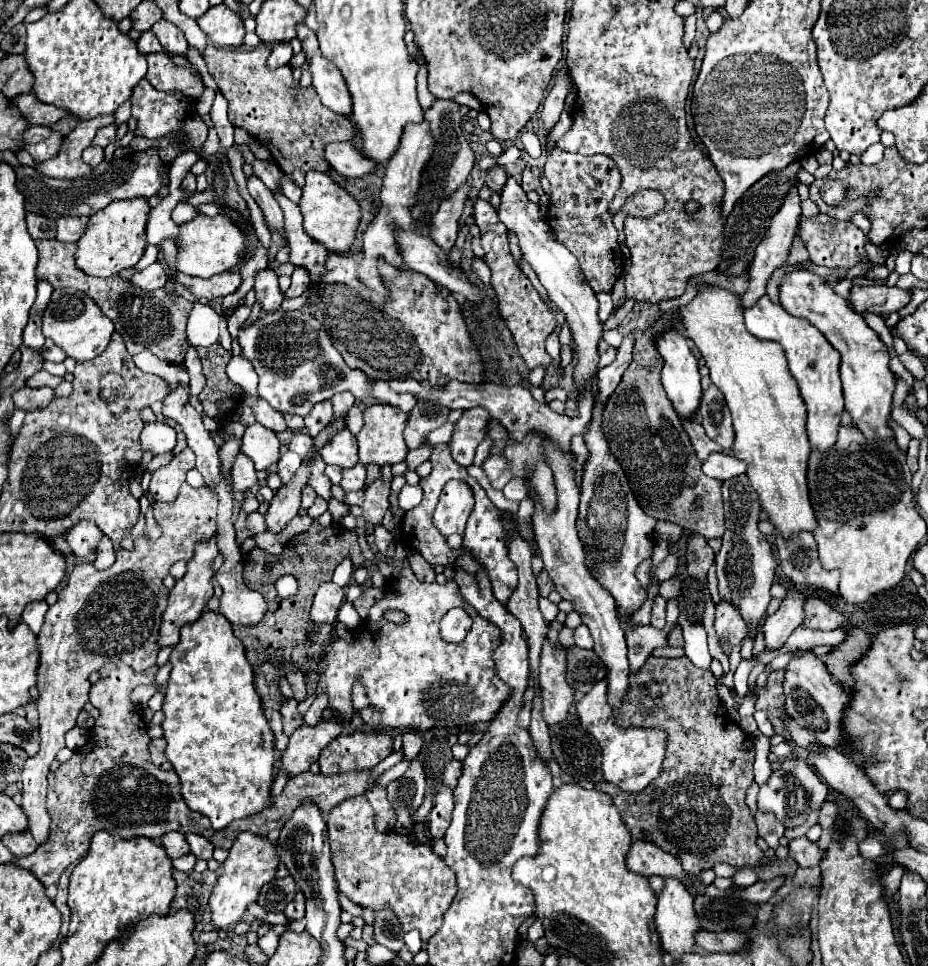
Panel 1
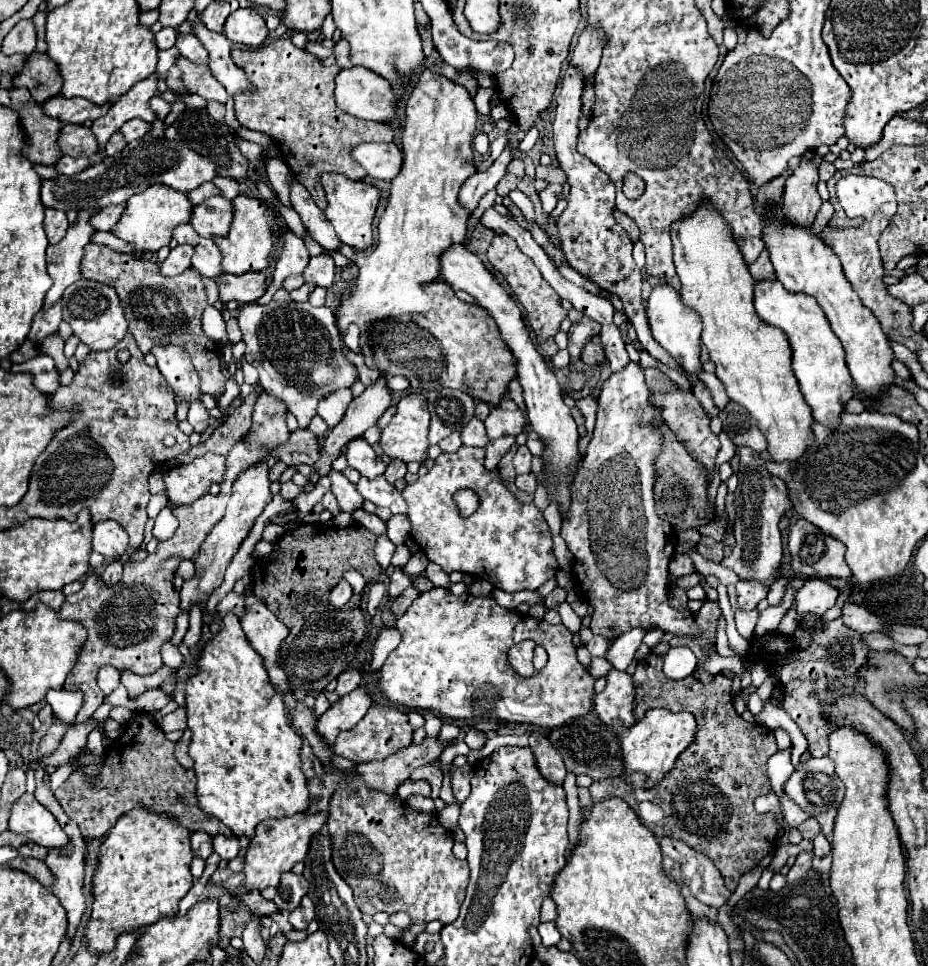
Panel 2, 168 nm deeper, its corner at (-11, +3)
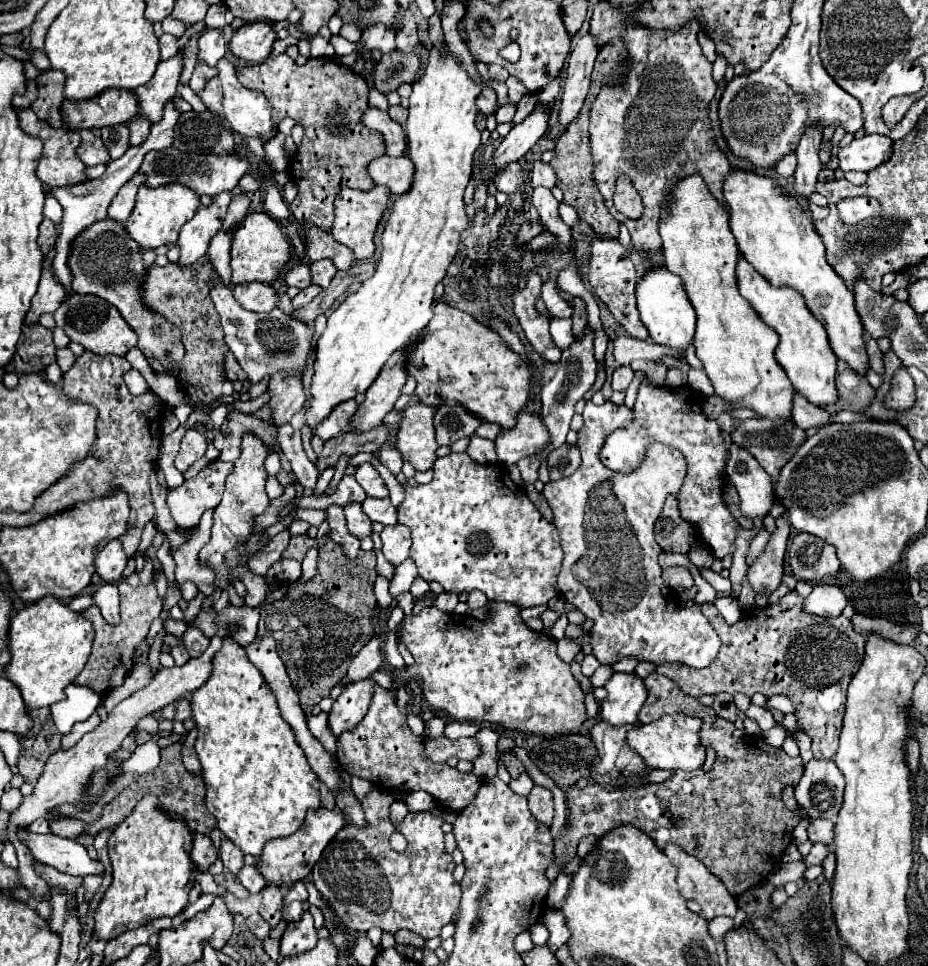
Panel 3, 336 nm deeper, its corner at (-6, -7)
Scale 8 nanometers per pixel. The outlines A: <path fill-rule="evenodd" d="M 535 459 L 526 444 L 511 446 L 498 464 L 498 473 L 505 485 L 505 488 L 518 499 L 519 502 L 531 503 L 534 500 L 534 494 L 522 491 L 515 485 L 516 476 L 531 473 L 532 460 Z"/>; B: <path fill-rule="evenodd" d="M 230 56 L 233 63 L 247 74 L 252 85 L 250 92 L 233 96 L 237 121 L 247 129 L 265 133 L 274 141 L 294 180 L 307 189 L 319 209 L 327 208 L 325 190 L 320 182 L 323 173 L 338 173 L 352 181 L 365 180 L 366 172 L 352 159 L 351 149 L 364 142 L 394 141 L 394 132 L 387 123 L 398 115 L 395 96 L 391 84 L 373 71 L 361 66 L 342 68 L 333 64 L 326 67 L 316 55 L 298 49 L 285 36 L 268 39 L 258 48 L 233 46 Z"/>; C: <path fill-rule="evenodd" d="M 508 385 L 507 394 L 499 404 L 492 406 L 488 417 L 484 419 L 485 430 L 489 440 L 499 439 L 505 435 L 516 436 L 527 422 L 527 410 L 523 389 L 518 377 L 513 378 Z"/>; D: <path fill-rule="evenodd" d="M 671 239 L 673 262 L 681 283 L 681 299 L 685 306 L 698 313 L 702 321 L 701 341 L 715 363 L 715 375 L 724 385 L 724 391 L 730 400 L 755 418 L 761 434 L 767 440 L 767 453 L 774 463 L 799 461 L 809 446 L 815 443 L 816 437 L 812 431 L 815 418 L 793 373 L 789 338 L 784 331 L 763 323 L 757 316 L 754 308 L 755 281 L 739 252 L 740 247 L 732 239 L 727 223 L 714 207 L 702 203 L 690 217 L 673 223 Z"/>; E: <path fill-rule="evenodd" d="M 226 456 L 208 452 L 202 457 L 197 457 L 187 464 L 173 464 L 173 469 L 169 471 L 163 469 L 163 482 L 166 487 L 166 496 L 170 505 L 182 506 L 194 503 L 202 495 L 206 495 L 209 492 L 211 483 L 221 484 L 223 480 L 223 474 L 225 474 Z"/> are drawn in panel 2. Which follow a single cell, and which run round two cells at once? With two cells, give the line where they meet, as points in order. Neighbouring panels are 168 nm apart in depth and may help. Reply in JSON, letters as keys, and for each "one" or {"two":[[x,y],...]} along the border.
{"A":{"two":[[518,445],[511,460],[516,475]]},"B":{"two":[[341,67],[333,80],[335,104],[347,113],[359,118],[379,120],[386,123]]},"C":{"two":[[505,395],[515,404],[525,415]]},"D":"one","E":"one"}

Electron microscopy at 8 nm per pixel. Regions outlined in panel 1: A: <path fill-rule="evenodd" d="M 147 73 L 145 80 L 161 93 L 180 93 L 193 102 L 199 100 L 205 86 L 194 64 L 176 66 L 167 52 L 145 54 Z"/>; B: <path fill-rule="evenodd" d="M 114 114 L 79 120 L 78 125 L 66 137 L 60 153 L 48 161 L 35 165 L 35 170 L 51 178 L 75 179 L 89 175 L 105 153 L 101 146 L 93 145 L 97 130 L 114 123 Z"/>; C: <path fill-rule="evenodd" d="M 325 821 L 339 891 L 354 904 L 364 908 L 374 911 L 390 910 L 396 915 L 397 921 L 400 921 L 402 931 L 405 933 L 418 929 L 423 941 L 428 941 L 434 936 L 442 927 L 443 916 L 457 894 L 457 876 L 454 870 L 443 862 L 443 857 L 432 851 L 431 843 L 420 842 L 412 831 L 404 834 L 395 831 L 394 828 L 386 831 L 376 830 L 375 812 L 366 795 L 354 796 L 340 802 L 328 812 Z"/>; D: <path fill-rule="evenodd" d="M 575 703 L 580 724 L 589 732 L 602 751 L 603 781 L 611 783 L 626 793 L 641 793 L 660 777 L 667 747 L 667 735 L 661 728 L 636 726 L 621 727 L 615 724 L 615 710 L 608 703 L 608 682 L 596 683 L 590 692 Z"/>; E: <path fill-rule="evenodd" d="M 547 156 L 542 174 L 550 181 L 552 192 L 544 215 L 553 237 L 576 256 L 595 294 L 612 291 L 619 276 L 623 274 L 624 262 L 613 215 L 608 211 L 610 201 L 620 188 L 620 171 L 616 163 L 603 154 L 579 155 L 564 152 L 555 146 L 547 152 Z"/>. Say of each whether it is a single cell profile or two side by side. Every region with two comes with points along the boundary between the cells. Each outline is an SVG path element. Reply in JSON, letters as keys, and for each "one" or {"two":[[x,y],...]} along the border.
{"A":"one","B":{"two":[[92,145],[81,154],[82,159],[91,168]]},"C":"one","D":"one","E":"one"}

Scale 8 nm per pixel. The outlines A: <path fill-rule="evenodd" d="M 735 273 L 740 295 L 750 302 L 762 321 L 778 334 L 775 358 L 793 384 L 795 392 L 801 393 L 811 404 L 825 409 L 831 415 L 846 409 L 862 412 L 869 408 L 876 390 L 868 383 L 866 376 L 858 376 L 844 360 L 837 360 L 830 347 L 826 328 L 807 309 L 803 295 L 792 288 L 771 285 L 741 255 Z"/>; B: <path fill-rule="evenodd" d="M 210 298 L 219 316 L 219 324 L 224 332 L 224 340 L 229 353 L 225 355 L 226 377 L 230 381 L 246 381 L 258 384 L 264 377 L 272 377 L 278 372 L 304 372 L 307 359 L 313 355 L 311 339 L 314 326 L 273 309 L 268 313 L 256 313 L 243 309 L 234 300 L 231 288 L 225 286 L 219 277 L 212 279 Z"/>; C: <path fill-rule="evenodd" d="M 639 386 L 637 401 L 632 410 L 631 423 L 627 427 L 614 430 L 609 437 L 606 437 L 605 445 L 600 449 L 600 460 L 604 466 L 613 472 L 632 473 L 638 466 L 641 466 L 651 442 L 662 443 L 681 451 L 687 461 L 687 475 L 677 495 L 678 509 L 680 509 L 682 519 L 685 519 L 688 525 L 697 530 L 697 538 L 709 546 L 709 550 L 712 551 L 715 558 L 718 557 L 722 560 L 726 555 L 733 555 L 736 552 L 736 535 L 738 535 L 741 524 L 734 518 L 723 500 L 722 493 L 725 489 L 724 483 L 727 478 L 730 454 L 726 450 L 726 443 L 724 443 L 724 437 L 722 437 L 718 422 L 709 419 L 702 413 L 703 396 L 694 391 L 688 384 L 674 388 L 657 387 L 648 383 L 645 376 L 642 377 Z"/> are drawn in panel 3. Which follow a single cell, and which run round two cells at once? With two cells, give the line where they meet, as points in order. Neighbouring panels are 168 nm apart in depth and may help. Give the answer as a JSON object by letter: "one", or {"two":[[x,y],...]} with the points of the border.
{"A":{"two":[[837,360],[834,377],[837,398],[832,403],[820,406]]},"B":{"two":[[229,352],[233,354],[249,379]]},"C":"one"}

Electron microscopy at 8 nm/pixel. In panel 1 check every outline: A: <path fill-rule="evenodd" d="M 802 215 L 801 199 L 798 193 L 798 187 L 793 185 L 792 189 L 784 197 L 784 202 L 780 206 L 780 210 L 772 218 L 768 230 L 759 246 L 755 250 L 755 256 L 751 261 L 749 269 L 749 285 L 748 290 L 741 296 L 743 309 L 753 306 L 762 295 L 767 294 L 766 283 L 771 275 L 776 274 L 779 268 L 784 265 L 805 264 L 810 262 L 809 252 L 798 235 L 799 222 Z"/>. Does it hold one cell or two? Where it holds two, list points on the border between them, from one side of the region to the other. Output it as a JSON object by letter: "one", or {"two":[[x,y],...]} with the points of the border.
{"A":{"two":[[797,233],[791,241],[788,250],[785,260],[787,264]]}}

